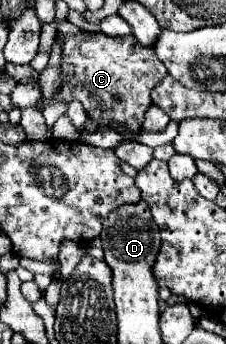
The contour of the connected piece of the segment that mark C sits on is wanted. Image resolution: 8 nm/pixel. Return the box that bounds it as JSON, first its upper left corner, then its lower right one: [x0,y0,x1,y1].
[57,23,167,129]

